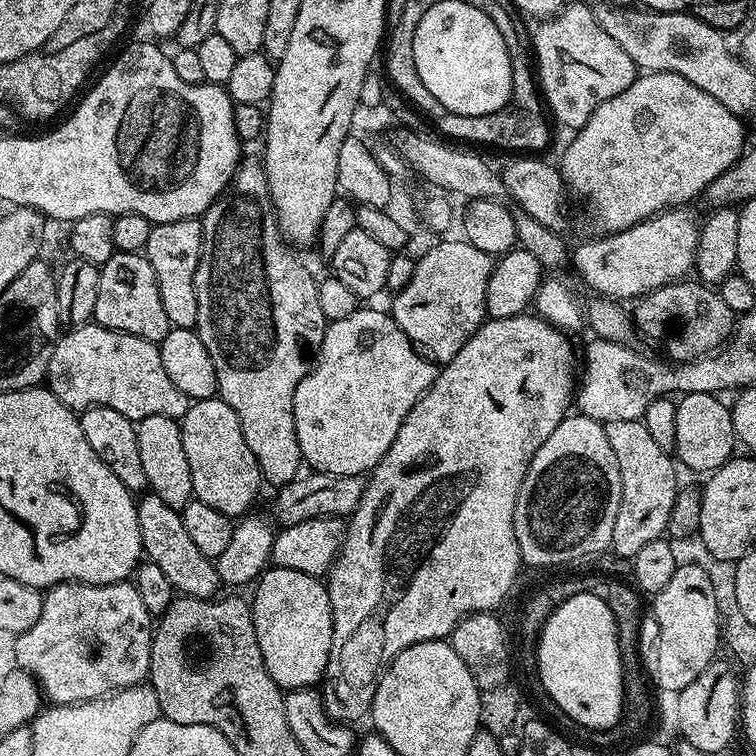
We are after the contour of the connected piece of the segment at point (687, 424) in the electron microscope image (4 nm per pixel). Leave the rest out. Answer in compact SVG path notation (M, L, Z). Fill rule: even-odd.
M695 392L679 397L676 405L678 438L674 456L681 465L684 463L692 472L711 474L733 459L737 451L735 448L738 448L738 441L732 421L732 409L727 403L724 405L720 398L711 392Z

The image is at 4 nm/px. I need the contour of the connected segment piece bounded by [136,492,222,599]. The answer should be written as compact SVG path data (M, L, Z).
M145 493L137 503L140 537L143 542L145 557L158 566L168 578L173 589L181 595L213 599L221 589L215 563L191 541L180 512L157 495Z

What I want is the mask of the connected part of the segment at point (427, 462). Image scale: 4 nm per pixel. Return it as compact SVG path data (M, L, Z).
M525 314L515 316L514 318L491 318L485 319L484 325L481 326L470 338L470 342L466 342L466 346L462 346L462 350L458 350L458 354L454 354L454 358L450 358L437 371L436 380L428 389L422 399L413 406L410 414L406 414L406 418L402 422L402 426L398 430L398 438L394 438L394 442L390 446L388 453L377 462L376 467L370 473L370 479L365 483L364 493L358 502L358 506L352 511L351 516L347 517L346 527L344 530L344 544L340 548L340 555L336 557L336 561L332 564L332 570L326 577L326 587L328 589L328 597L330 598L330 606L332 607L332 645L330 646L330 654L326 662L326 670L322 681L322 695L324 698L324 711L327 712L331 720L335 720L341 724L349 726L355 725L355 720L360 720L369 715L372 711L372 703L374 702L374 694L376 687L380 681L380 675L390 666L390 662L398 654L402 654L402 650L406 650L410 646L414 646L418 642L430 642L431 640L442 640L451 637L452 631L458 626L458 622L464 616L469 616L472 612L492 612L496 607L503 605L509 599L510 593L513 591L512 583L516 580L516 575L522 569L522 561L520 559L520 551L518 550L518 538L514 534L514 510L518 502L518 490L522 486L522 482L526 478L526 470L530 466L530 462L534 458L534 454L538 454L538 446L542 446L542 442L546 442L546 438L550 438L550 434L554 434L554 430L564 421L565 416L569 415L570 405L574 400L574 389L578 384L578 356L572 353L572 344L569 333L562 332L560 329L548 323L535 314Z

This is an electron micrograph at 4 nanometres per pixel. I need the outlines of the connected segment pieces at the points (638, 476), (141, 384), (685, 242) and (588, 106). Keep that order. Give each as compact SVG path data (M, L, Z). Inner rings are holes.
M615 420L604 424L604 429L610 450L614 450L614 458L618 458L618 474L622 478L618 518L614 518L610 548L620 556L631 558L642 550L642 546L646 546L646 542L654 542L667 533L670 510L674 510L674 498L678 491L677 465L669 453L663 452L654 443L643 420Z
M95 322L69 327L57 339L54 350L50 354L46 387L67 408L83 410L110 406L110 410L118 410L118 414L126 414L126 418L134 422L145 420L154 414L162 414L166 418L179 422L184 419L190 403L188 396L182 394L182 390L178 390L174 382L170 382L166 369L162 366L162 354L153 341L143 340L134 334L110 330Z
M673 207L621 232L597 235L597 240L588 240L574 248L571 263L576 263L577 270L584 275L585 286L593 288L597 297L617 302L639 298L663 284L675 284L693 271L696 262L701 225L690 209Z
M587 3L571 4L561 8L555 16L549 16L539 25L536 44L534 40L534 64L538 69L538 83L547 111L554 117L555 123L579 130L600 103L614 98L630 87L638 77L638 69L634 62L630 62L626 50L622 50L622 46L618 46L618 42L614 42L614 38L610 38L610 34L606 34L606 30L602 30L598 22L594 22L594 14Z

